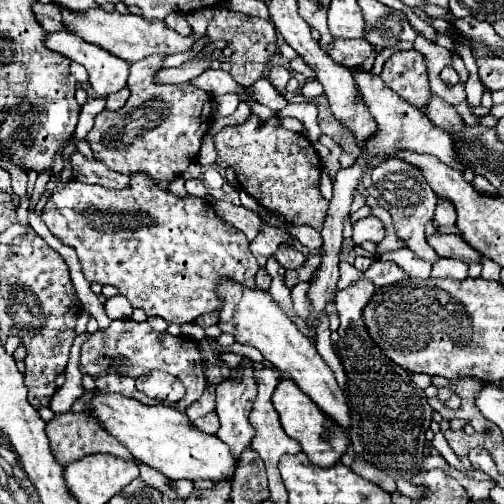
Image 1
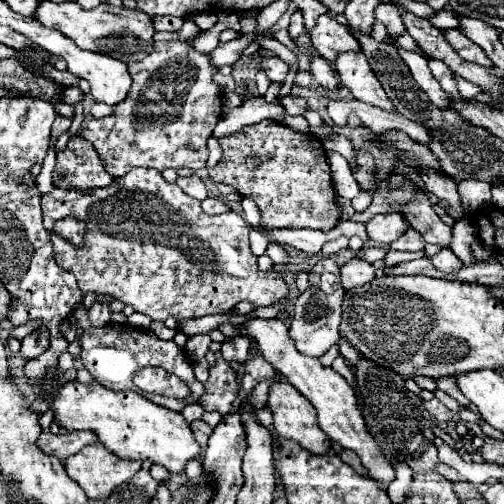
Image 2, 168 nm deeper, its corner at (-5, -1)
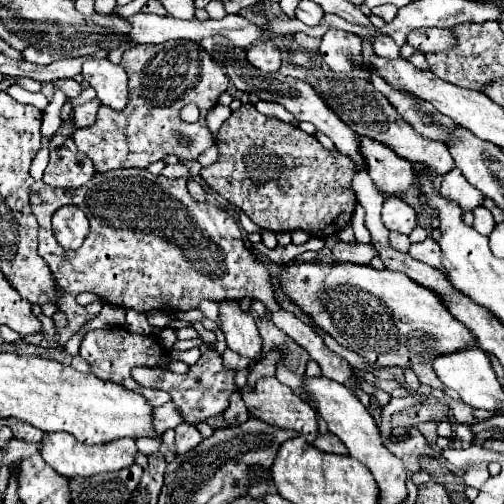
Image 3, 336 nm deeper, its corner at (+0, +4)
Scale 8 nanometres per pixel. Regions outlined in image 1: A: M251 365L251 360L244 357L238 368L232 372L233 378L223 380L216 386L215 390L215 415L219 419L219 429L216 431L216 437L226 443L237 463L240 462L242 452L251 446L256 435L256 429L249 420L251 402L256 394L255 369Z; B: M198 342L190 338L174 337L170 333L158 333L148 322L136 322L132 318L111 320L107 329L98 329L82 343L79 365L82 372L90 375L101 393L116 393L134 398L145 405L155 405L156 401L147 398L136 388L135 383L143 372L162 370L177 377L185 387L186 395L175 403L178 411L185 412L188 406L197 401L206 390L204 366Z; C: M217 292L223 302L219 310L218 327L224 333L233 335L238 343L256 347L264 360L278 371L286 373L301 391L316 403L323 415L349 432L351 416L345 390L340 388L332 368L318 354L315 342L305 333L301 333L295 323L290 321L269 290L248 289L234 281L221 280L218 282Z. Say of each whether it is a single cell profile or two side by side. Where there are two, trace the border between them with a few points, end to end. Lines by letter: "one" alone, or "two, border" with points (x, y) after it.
A: one
B: one
C: one

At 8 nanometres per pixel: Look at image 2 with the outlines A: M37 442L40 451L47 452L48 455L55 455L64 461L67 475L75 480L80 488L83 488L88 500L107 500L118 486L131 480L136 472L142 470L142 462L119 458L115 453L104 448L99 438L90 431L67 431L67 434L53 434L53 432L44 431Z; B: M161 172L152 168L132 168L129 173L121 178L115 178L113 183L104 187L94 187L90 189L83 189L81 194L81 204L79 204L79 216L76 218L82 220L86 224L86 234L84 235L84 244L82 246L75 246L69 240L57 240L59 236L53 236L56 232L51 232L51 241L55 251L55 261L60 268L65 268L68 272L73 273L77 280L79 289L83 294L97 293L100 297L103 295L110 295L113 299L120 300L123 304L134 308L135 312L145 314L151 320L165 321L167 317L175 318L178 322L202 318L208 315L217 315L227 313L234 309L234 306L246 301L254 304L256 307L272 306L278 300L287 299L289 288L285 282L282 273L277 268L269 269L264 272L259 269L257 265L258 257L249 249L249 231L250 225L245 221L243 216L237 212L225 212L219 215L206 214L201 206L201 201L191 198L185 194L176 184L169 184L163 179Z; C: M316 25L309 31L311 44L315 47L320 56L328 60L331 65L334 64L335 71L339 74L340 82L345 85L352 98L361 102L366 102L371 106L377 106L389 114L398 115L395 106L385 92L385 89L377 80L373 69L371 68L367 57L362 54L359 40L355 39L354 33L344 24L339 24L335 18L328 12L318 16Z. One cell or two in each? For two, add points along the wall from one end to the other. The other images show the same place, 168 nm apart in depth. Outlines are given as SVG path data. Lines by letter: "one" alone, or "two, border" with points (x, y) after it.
A: two, border (100, 443), (84, 445), (64, 461)
B: one
C: two, border (361, 53), (344, 51), (335, 59), (334, 63)

